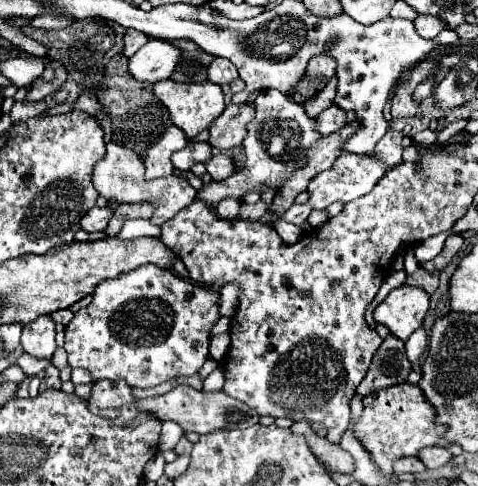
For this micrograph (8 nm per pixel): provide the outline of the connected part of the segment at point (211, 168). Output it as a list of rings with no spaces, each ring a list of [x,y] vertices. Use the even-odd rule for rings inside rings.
[[[215,154],[209,162],[205,162],[205,170],[213,180],[225,180],[233,174],[233,160],[227,154]]]

